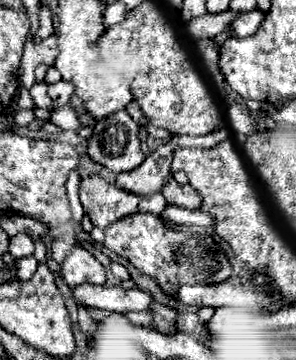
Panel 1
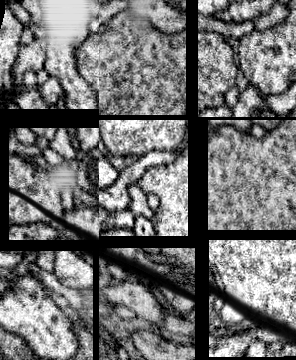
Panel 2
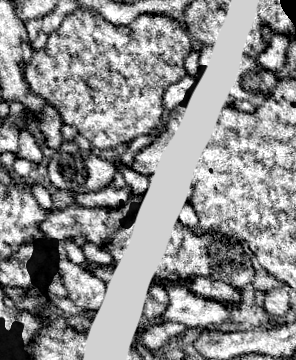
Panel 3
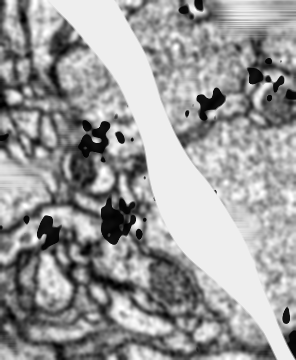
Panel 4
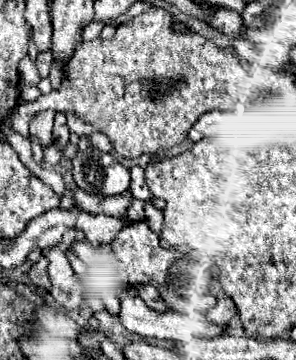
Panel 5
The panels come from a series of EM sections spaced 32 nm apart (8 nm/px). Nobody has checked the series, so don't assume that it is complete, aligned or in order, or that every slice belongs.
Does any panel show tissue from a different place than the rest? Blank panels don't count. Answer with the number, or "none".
none

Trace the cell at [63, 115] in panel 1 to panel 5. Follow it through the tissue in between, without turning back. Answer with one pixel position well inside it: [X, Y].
[62, 134]

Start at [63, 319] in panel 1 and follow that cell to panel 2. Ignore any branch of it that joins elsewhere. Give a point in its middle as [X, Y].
[26, 308]

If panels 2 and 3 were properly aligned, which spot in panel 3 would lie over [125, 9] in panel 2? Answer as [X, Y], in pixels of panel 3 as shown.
[72, 12]

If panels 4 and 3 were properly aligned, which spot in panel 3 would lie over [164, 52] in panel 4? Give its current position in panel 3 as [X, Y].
[99, 61]

